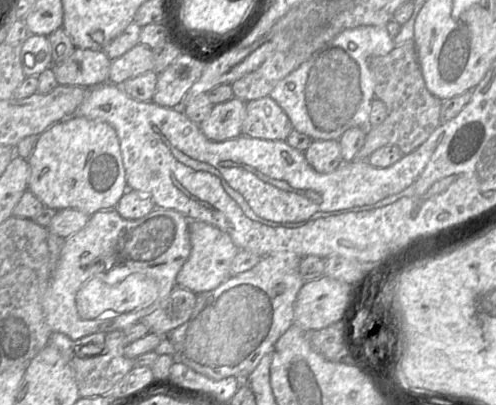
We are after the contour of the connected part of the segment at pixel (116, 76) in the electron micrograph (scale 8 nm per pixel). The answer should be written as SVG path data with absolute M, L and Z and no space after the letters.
M138 43L120 57L111 60L108 82L121 85L125 80L153 70L152 49Z

